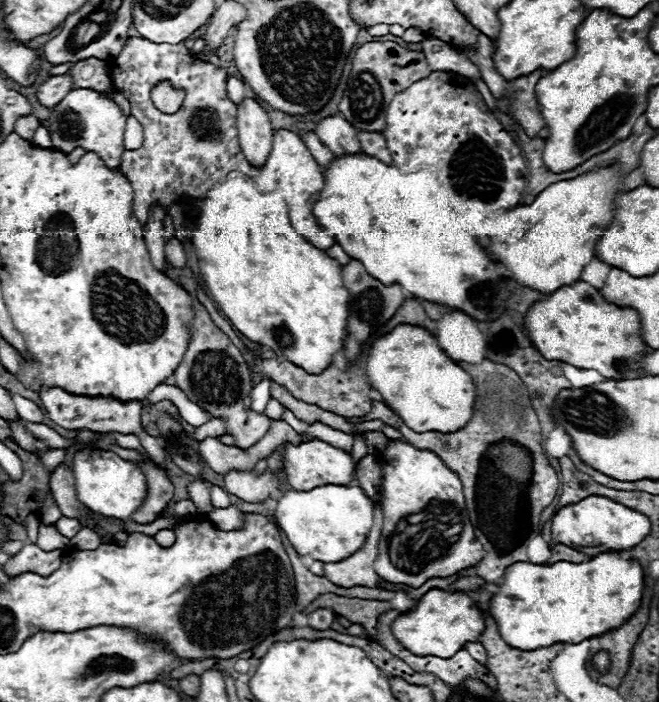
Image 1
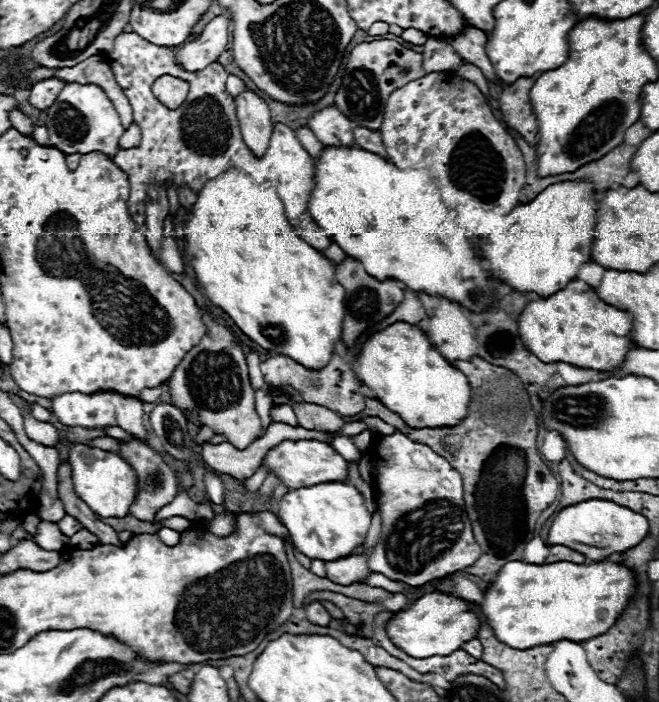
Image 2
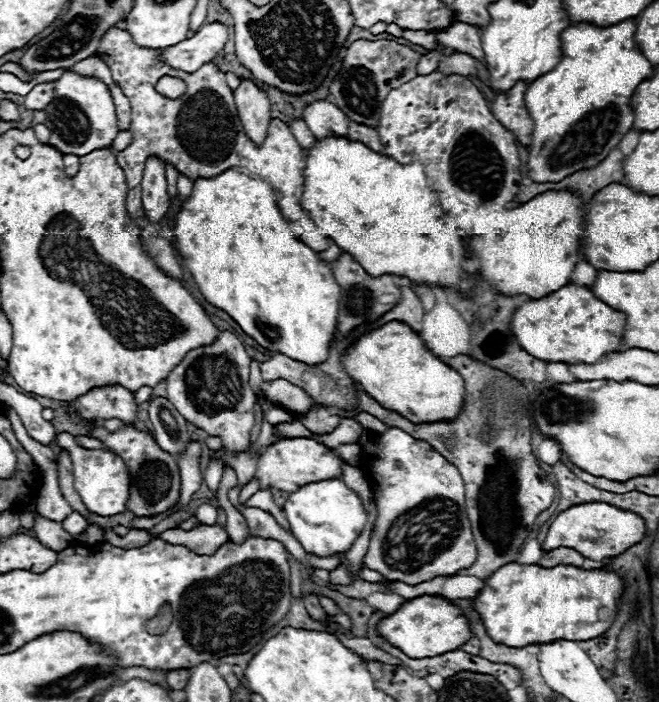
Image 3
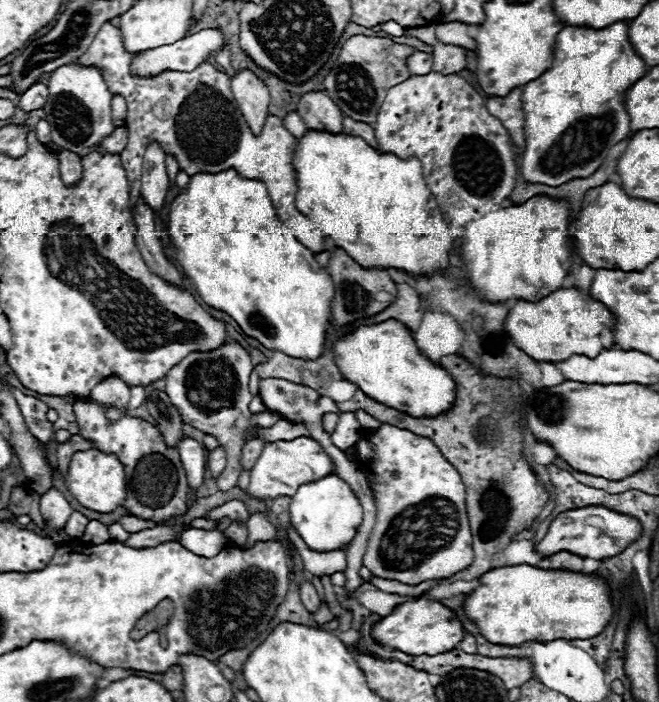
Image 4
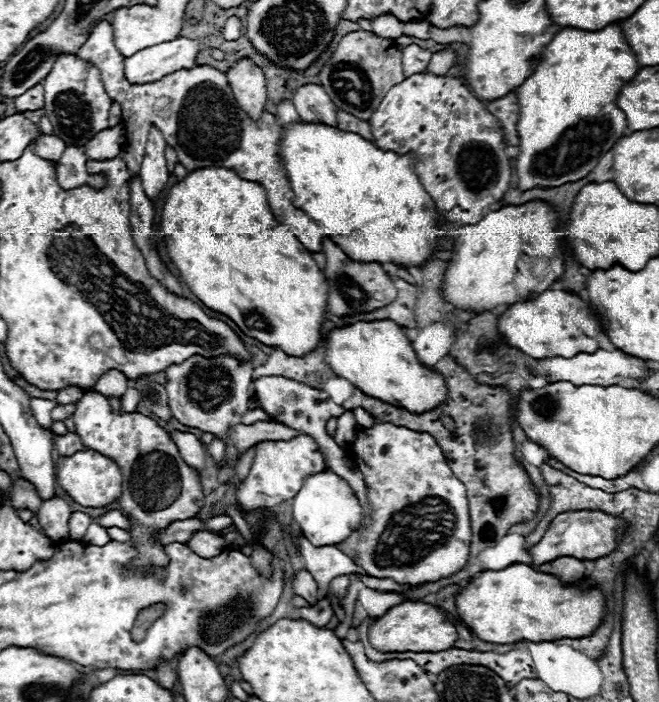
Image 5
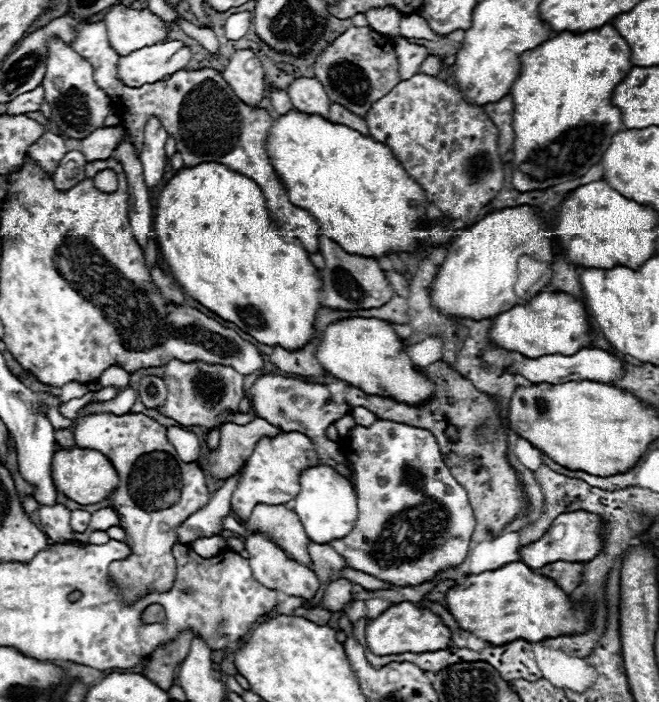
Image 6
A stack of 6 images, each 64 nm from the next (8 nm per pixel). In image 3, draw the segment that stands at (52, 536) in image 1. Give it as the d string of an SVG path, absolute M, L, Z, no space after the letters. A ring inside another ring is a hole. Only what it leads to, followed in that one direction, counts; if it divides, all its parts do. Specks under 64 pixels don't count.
M36 516L36 522L34 522L34 532L36 532L36 538L50 550L64 550L72 544L72 536L66 534L66 530L58 524L58 522L48 522L46 518L42 516Z

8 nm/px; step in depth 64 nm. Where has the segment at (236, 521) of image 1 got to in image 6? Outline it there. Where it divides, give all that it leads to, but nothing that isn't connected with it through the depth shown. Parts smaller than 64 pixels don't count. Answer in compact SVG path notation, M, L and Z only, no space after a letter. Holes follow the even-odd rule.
M204 536L204 538L196 538L190 544L190 548L202 558L212 558L226 550L226 540L222 536Z

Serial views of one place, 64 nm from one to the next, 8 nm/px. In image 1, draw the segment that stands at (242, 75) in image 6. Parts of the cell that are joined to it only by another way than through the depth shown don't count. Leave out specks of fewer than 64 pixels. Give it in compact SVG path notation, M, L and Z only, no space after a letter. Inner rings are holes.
M244 98L238 106L238 142L246 160L254 168L262 168L272 150L274 130L266 110L252 98Z

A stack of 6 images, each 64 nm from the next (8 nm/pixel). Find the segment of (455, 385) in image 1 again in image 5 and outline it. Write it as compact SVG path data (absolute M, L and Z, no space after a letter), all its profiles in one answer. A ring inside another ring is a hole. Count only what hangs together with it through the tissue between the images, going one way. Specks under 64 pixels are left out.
M390 320L356 322L352 326L332 330L326 344L326 362L340 378L350 380L364 394L394 406L402 406L414 414L434 410L448 398L444 376L430 366L420 364L404 330Z

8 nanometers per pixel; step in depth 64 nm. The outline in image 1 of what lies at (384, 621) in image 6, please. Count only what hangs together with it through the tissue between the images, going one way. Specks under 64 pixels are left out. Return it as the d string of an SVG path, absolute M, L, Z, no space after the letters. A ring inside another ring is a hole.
M432 588L428 590L414 610L400 614L392 622L392 634L406 646L412 654L434 654L440 658L452 658L458 650L462 650L468 642L478 642L484 632L484 616L476 602L464 592L450 592Z

